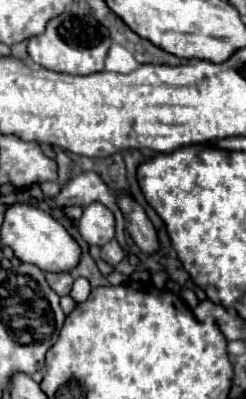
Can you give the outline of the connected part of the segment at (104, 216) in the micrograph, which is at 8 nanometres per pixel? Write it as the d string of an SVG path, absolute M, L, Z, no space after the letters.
M94 202L84 208L78 222L78 232L88 244L104 246L114 238L114 214L104 204Z

